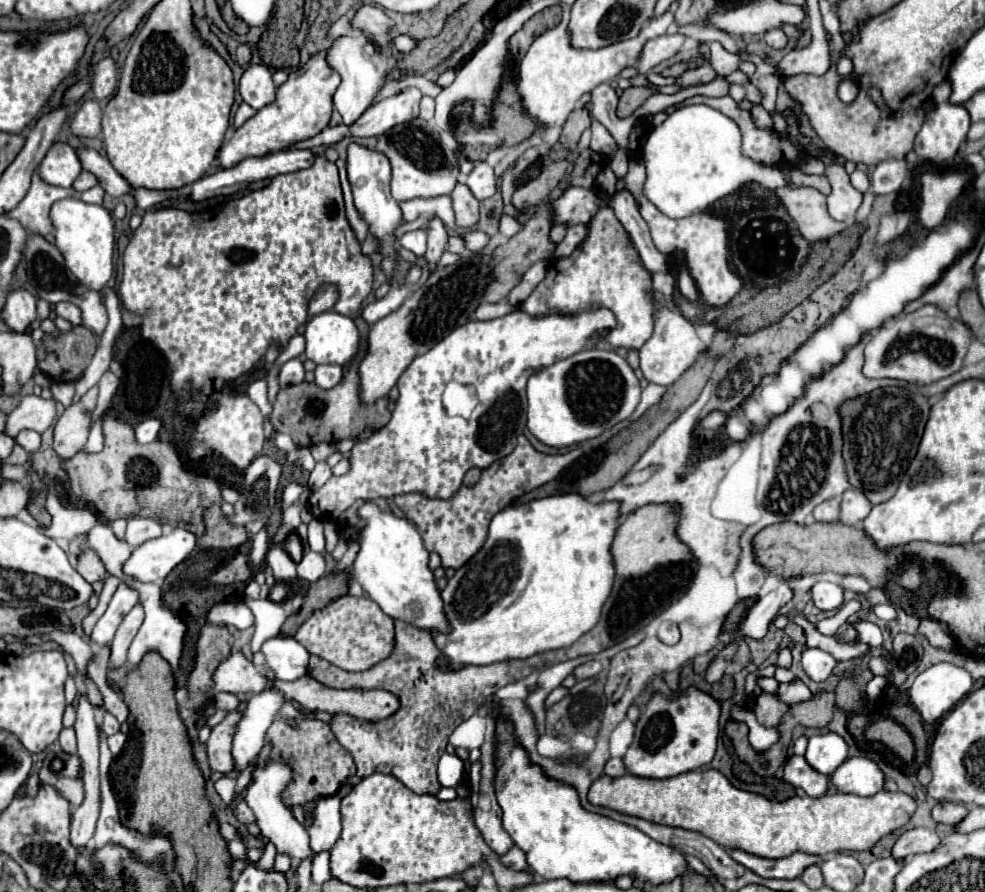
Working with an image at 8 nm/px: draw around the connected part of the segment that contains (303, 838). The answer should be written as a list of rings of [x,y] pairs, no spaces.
[[[266,761],[266,765],[256,767],[256,771],[252,775],[252,783],[248,785],[248,793],[246,793],[246,803],[258,819],[258,827],[262,831],[262,837],[272,841],[276,845],[276,851],[288,853],[294,861],[302,861],[302,859],[312,855],[310,845],[308,845],[308,831],[294,819],[292,809],[286,807],[280,799],[280,793],[290,783],[290,779],[292,779],[292,771],[288,765]]]

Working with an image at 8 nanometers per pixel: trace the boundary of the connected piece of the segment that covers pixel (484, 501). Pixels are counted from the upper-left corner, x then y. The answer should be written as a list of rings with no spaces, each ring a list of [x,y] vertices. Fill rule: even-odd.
[[[520,435],[516,449],[508,457],[498,459],[490,467],[486,467],[476,485],[462,485],[450,499],[430,499],[422,493],[402,493],[394,497],[394,503],[406,513],[406,517],[410,517],[416,523],[426,549],[440,553],[442,567],[458,569],[482,547],[488,535],[488,523],[498,511],[502,511],[502,507],[508,507],[522,493],[528,493],[552,481],[566,465],[570,465],[580,455],[580,447],[560,455],[538,453],[530,445],[530,441],[524,435]]]

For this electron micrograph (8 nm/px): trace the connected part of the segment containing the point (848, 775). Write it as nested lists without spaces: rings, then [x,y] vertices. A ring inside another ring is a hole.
[[[860,756],[846,759],[834,773],[832,783],[842,793],[854,793],[862,797],[876,795],[884,789],[886,777],[874,761]]]

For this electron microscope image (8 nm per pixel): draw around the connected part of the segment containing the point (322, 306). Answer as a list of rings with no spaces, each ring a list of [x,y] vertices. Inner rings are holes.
[[[320,285],[318,291],[314,293],[314,297],[310,299],[308,315],[314,317],[314,315],[320,315],[322,311],[332,309],[332,305],[336,303],[336,299],[338,299],[338,289],[336,289],[336,285]]]

